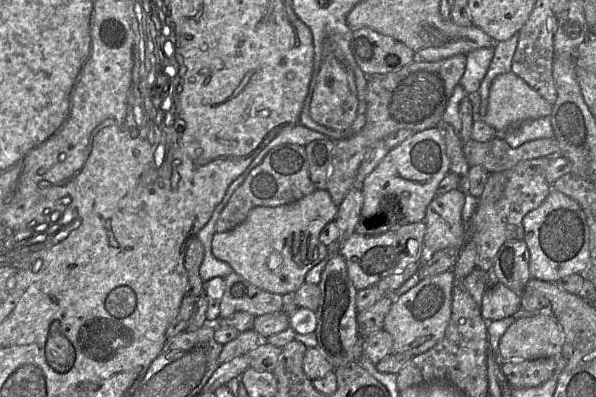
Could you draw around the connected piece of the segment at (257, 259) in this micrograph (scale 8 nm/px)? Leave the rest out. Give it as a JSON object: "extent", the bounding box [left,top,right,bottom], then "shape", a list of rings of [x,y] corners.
{"extent":[212,190,338,298],"shape":[[[327,190],[313,193],[291,204],[253,208],[245,221],[233,230],[215,233],[212,239],[212,253],[216,259],[230,265],[233,271],[261,290],[290,298],[305,283],[307,273],[322,260],[328,258],[329,248],[320,239],[322,229],[334,221],[338,206],[334,204]]]}

